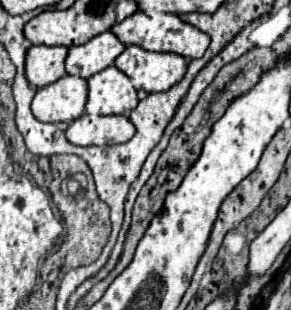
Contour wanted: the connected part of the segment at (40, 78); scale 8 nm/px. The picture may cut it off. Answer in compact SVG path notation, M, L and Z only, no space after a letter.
M33 45L27 51L25 59L25 75L29 83L37 89L55 83L61 79L65 71L65 57L67 57L67 47L47 47L47 45Z

